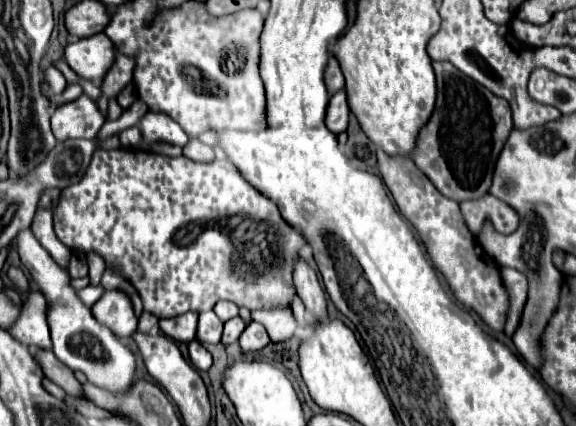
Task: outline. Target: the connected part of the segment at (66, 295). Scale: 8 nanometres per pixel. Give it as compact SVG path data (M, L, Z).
M20 231L16 237L18 253L24 263L24 267L32 273L36 285L46 295L48 301L48 325L52 333L54 343L54 355L66 365L74 367L78 371L84 371L88 381L104 387L108 391L126 391L134 383L134 369L136 369L136 357L130 353L130 349L104 325L100 325L94 317L90 307L80 303L76 297L76 291L70 287L70 277L64 269L60 269L54 259L42 249L42 245L34 239L32 231Z

